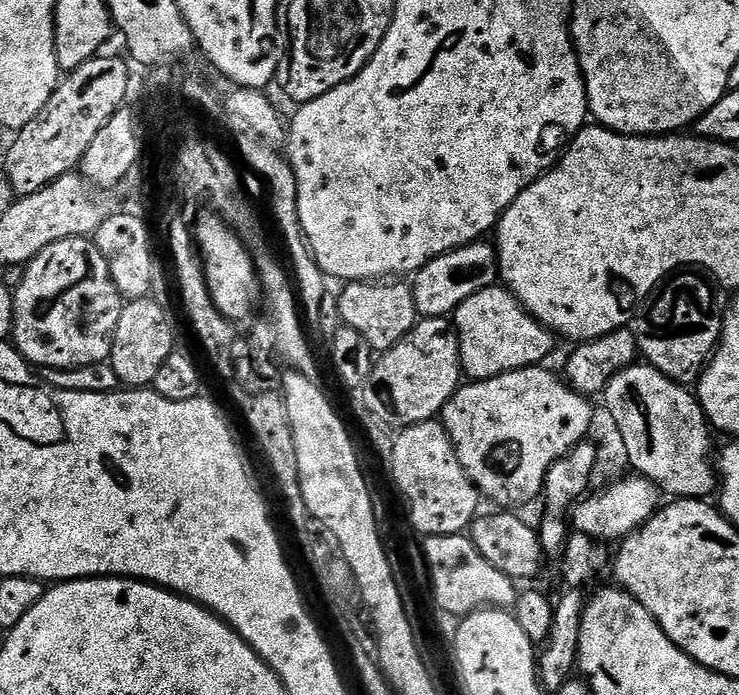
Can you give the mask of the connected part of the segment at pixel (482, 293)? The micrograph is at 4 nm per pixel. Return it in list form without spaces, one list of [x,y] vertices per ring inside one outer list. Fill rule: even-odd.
[[[503,286],[479,288],[470,294],[456,308],[454,331],[460,347],[461,373],[472,382],[543,365],[558,343],[554,333],[539,324]]]

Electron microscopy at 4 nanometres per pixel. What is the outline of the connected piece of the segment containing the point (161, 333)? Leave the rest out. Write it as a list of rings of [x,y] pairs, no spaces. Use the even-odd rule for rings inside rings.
[[[153,298],[143,300],[129,300],[124,305],[118,318],[118,326],[112,335],[112,355],[110,363],[114,366],[114,374],[118,374],[121,385],[128,390],[144,390],[153,382],[162,362],[170,358],[170,354],[177,347],[176,336],[172,333],[172,320],[168,317],[168,312]]]

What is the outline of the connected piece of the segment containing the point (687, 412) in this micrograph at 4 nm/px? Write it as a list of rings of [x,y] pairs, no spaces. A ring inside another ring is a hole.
[[[637,362],[628,368],[624,368],[618,374],[614,374],[614,378],[610,378],[610,382],[605,386],[602,399],[604,404],[608,407],[608,412],[612,415],[614,423],[620,427],[620,440],[624,443],[624,452],[628,455],[628,460],[632,463],[631,471],[649,480],[651,484],[656,485],[661,493],[667,494],[672,498],[708,498],[717,491],[718,488],[718,472],[714,467],[714,448],[712,452],[712,436],[714,437],[713,429],[710,427],[708,418],[705,416],[700,401],[696,399],[695,395],[685,385],[674,382],[670,378],[666,378],[660,371],[653,368],[647,362]]]

